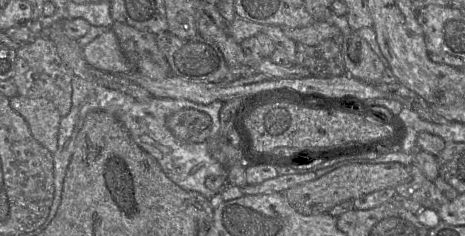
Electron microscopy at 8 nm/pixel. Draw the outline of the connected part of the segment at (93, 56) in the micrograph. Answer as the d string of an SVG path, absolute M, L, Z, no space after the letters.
M108 29L83 47L82 53L90 66L104 72L126 74L135 69L122 52L112 29Z

